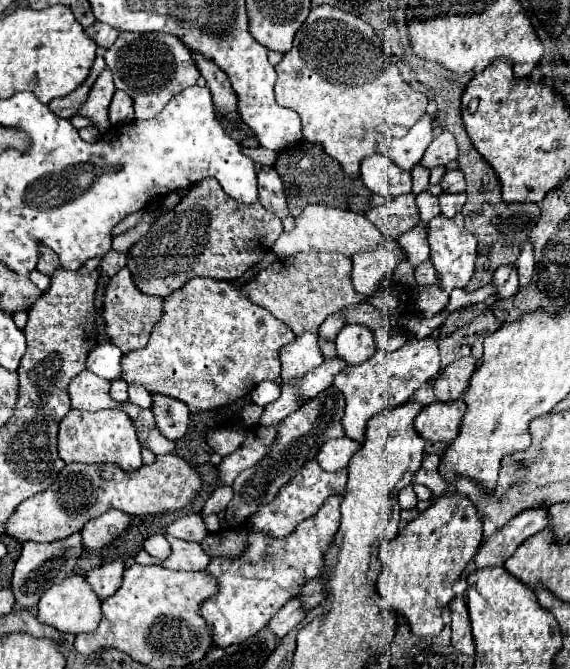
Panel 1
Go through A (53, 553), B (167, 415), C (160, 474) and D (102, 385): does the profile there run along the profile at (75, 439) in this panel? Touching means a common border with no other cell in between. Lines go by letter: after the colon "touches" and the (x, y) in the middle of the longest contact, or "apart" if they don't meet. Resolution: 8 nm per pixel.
A: apart
B: apart
C: touches (106, 463)
D: touches (107, 408)

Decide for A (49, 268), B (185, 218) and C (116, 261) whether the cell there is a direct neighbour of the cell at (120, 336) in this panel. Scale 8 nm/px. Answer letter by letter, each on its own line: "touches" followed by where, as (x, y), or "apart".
A: apart
B: touches (137, 287)
C: touches (117, 272)

